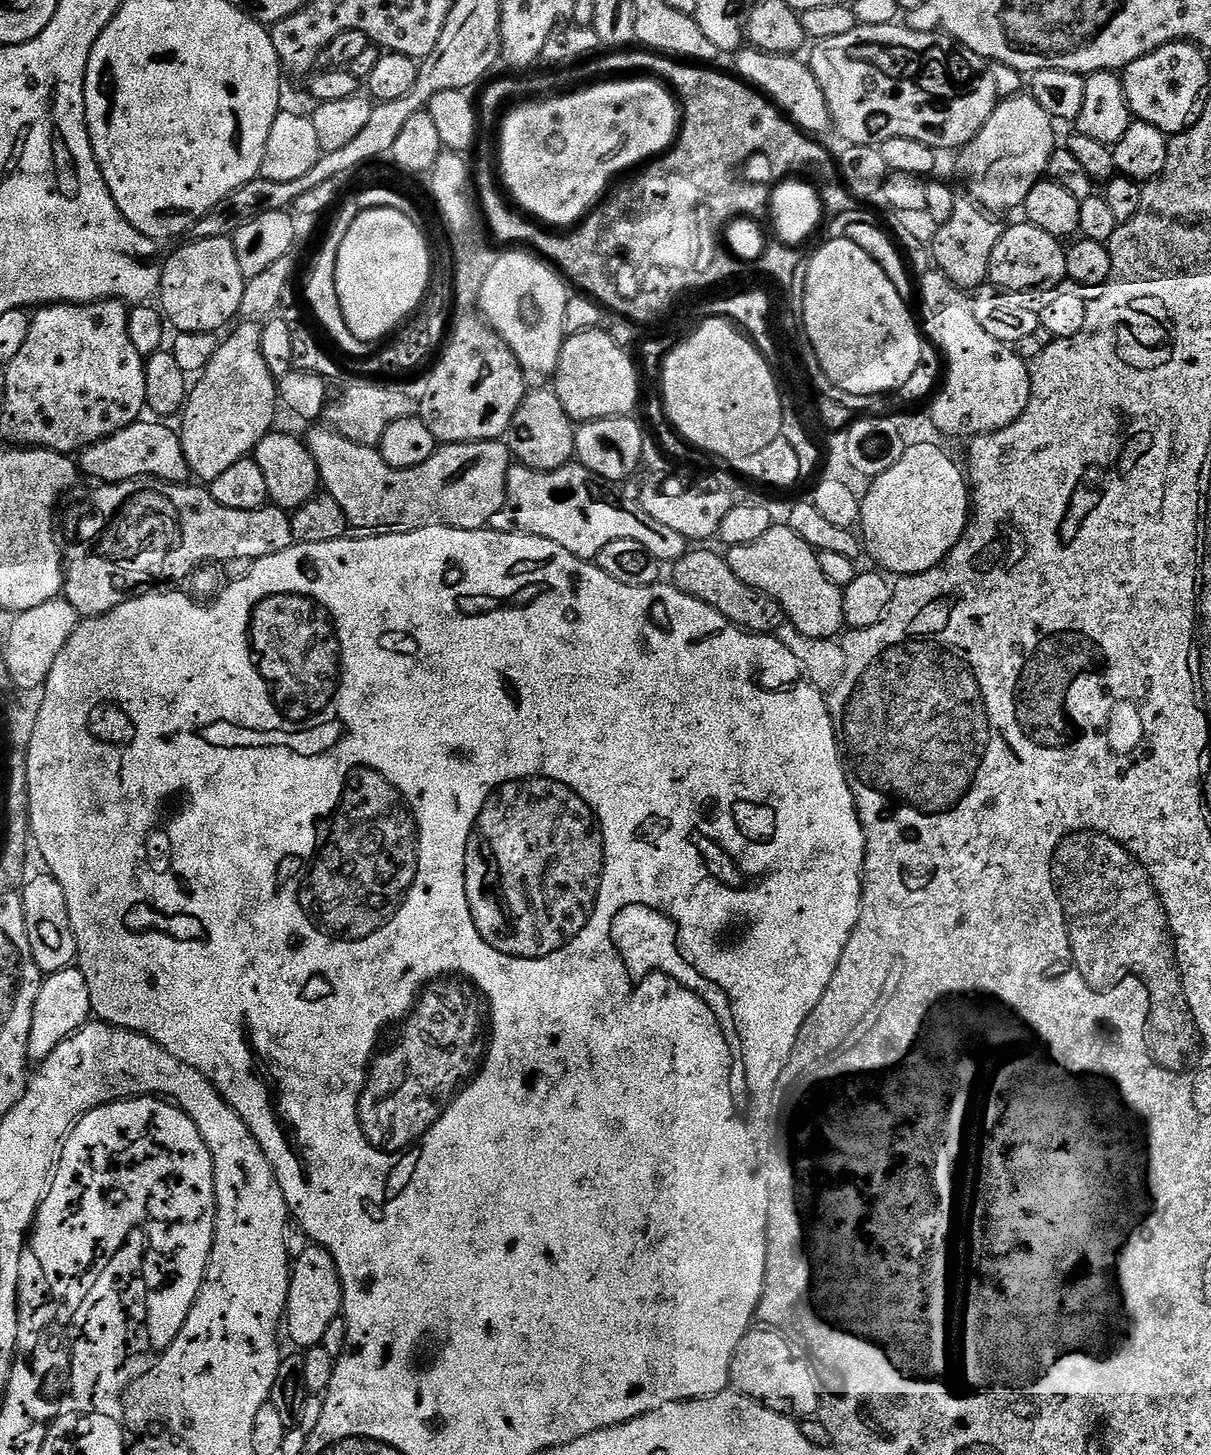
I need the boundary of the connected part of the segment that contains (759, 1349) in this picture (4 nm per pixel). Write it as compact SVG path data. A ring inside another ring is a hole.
M756 1328L744 1336L732 1360L730 1382L741 1395L784 1415L802 1419L819 1413L819 1381L815 1380L811 1368L795 1356L791 1346L772 1332Z

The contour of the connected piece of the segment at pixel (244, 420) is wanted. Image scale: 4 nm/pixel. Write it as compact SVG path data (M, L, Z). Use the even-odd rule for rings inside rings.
M240 324L232 333L229 334L225 340L221 339L219 341L218 347L215 354L210 358L207 366L205 366L203 372L199 373L198 379L200 380L191 385L188 398L184 401L184 406L182 409L182 417L184 416L184 421L178 424L178 431L180 434L180 441L182 442L182 450L186 454L186 460L188 462L188 467L190 469L191 475L194 477L201 476L205 482L211 482L220 477L223 472L228 470L234 462L247 457L249 453L253 451L256 447L256 443L263 438L268 432L273 431L274 425L272 424L276 420L276 404L278 405L278 380L277 377L272 375L270 366L266 366L266 358L262 354L262 346L260 345L260 329L261 325L257 324Z

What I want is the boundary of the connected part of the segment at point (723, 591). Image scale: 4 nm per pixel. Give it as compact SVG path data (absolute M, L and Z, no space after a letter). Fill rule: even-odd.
M685 551L681 560L675 561L676 581L675 587L688 596L693 596L708 604L718 614L722 614L737 628L743 628L749 634L770 636L779 633L785 627L786 617L783 610L773 600L767 599L746 587L730 570L727 559L716 552Z

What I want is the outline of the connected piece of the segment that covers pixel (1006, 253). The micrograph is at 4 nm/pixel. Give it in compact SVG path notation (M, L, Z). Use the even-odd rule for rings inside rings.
M1033 222L1023 223L1012 224L1001 231L994 246L994 254L990 254L988 275L994 284L1007 288L1036 290L1041 286L1051 285L1067 273L1066 248L1061 237L1050 234Z

